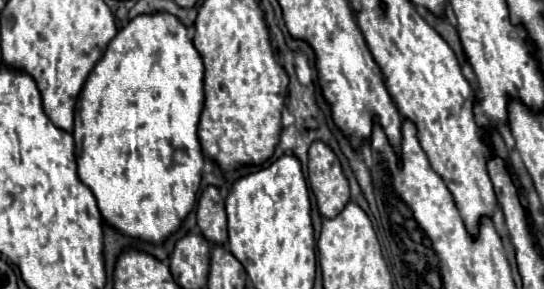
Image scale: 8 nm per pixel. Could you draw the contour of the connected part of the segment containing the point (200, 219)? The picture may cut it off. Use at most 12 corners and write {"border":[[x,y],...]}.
{"border":[[209,185],[197,205],[201,233],[227,243],[225,201]]}

